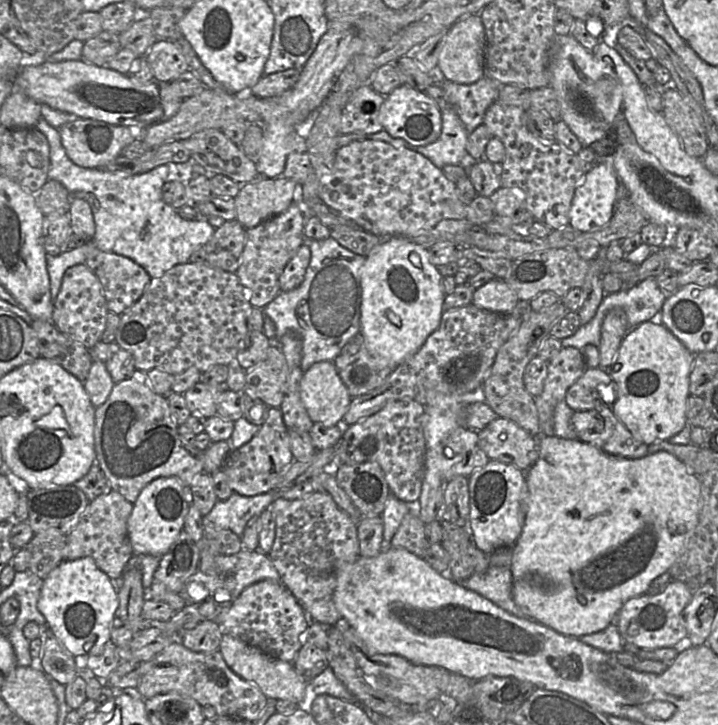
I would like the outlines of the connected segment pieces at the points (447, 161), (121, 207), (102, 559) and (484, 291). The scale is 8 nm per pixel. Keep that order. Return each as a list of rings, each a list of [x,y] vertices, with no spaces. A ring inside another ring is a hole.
[[[447,104],[442,111],[442,129],[439,138],[433,143],[416,146],[404,139],[393,138],[385,130],[369,134],[364,140],[382,141],[395,147],[404,147],[428,158],[437,168],[446,165],[461,165],[468,154],[466,144],[468,133],[453,107]]]
[[[43,117],[37,121],[35,128],[46,136],[49,143],[48,179],[63,184],[71,197],[86,200],[95,224],[94,236],[84,245],[63,250],[57,256],[46,253],[53,302],[59,293],[65,271],[76,264],[85,263],[89,247],[128,257],[143,267],[151,278],[158,278],[174,266],[189,262],[191,254],[212,238],[216,229],[206,218],[186,220],[163,200],[162,187],[170,175],[169,165],[161,165],[141,174],[84,168],[70,160],[57,128]]]
[[[114,490],[104,492],[90,501],[78,523],[67,535],[63,560],[92,557],[96,565],[112,580],[121,578],[133,556],[127,530],[127,521],[132,510],[133,504]]]
[[[494,278],[474,291],[472,304],[492,312],[510,314],[519,300],[503,279]]]

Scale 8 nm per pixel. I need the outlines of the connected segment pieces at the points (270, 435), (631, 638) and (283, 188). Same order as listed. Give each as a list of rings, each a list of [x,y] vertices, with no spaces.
[[[270,407],[266,421],[254,437],[228,455],[222,469],[228,478],[230,488],[244,496],[255,496],[277,490],[286,469],[294,461],[289,444],[288,429],[280,407]]]
[[[672,581],[657,596],[641,595],[626,602],[612,624],[616,625],[625,643],[633,644],[640,649],[674,647],[687,636],[683,610],[690,602],[692,595],[684,582]]]
[[[285,177],[262,178],[241,185],[234,197],[236,220],[249,229],[284,212],[294,202],[296,185]]]

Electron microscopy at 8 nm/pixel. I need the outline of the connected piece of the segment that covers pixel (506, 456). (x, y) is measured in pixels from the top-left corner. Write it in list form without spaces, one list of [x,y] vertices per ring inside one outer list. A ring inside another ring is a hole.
[[[499,416],[476,432],[478,444],[490,460],[513,464],[522,471],[527,471],[538,459],[538,440],[510,419]]]

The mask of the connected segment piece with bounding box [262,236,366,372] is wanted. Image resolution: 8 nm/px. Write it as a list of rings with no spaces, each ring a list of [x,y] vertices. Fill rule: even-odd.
[[[331,236],[325,240],[311,240],[311,259],[303,282],[293,290],[280,291],[279,294],[262,310],[276,327],[276,340],[288,331],[299,333],[303,341],[301,368],[307,371],[314,363],[334,361],[349,340],[360,333],[362,287],[360,270],[366,257],[356,254],[341,246]]]

